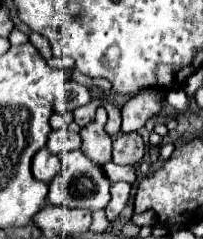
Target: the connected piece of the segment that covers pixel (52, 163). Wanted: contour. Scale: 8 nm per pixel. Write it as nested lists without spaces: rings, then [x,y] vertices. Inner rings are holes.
[[[40,149],[32,159],[32,175],[44,183],[50,183],[54,175],[62,171],[62,157],[50,153],[48,149]]]

